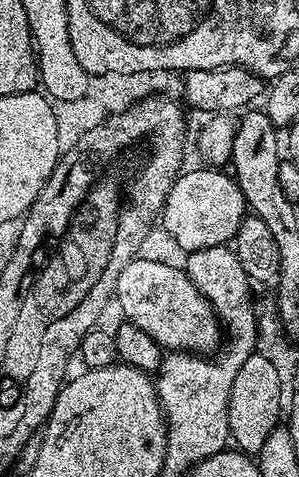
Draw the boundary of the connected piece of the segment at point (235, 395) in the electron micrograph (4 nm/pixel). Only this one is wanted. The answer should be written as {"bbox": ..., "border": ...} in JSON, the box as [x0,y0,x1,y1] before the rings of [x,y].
{"bbox":[229,353,282,456],"border":[[[255,353],[245,360],[230,388],[229,424],[234,445],[250,456],[258,455],[268,434],[278,425],[281,412],[282,371],[265,356]]]}

